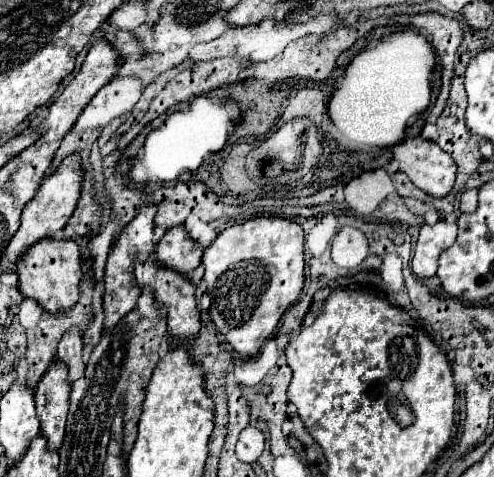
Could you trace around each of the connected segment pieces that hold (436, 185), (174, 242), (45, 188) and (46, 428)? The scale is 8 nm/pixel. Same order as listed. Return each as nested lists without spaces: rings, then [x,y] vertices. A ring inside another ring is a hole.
[[[422,137],[404,139],[392,149],[394,159],[410,181],[432,197],[444,197],[454,187],[456,163],[446,155],[438,143]]]
[[[176,225],[160,239],[160,243],[156,245],[154,257],[164,267],[170,267],[182,275],[188,275],[202,263],[202,253],[204,249],[190,239],[184,225]]]
[[[72,153],[70,157],[66,157],[56,173],[52,173],[50,177],[46,177],[36,193],[36,197],[26,205],[24,213],[22,213],[22,225],[16,231],[16,235],[12,237],[4,259],[2,259],[2,271],[10,273],[10,265],[16,265],[20,255],[38,239],[42,237],[52,237],[56,231],[62,231],[70,219],[70,215],[76,209],[76,203],[80,199],[80,189],[82,189],[82,181],[84,181],[84,171],[82,171],[82,161],[80,161],[80,153]]]
[[[54,359],[36,385],[36,413],[50,449],[58,449],[64,439],[64,425],[72,391],[72,383],[68,383],[66,377],[68,367],[60,359]]]

